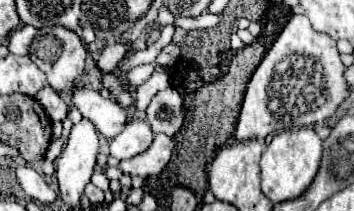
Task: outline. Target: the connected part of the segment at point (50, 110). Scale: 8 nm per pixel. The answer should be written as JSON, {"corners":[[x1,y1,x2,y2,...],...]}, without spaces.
{"corners":[[44,86,34,98,44,106,46,114,48,114,48,118,50,118,52,122,62,122,62,120,66,118,68,104,66,104,64,98,62,98,56,90,52,90,50,86]]}

